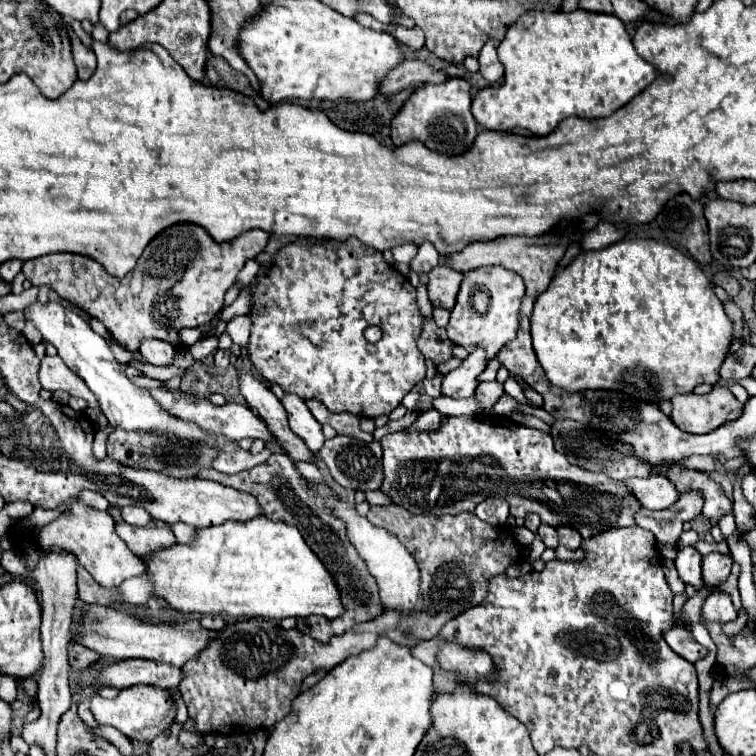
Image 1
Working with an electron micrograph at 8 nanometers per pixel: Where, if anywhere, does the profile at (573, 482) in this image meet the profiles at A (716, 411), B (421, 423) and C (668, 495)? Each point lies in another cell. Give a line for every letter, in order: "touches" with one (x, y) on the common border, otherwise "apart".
A: apart
B: touches (426, 430)
C: touches (632, 493)

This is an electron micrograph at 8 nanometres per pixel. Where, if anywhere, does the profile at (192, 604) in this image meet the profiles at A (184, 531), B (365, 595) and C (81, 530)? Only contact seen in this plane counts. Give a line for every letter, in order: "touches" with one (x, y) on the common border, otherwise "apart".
A: touches (188, 542)
B: touches (315, 555)
C: touches (120, 583)

